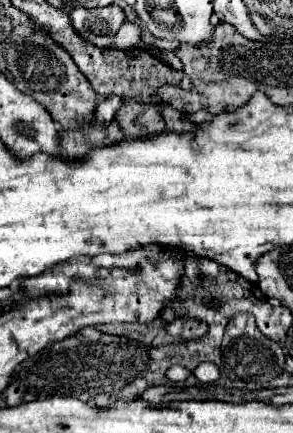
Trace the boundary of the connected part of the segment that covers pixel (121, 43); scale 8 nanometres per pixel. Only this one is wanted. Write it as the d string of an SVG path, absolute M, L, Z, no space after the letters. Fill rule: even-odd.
M127 22L127 24L123 24L123 26L119 28L119 32L115 34L111 48L123 48L123 50L129 50L129 48L133 48L139 40L141 40L141 36L139 36L139 26Z

